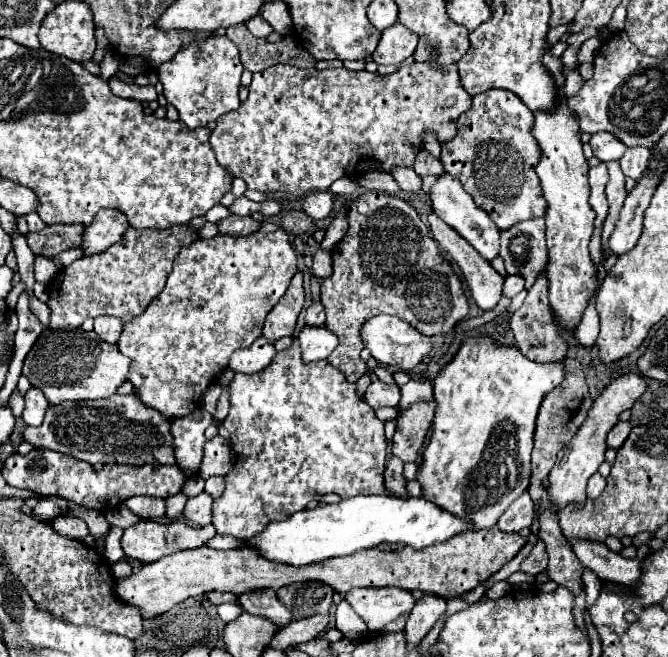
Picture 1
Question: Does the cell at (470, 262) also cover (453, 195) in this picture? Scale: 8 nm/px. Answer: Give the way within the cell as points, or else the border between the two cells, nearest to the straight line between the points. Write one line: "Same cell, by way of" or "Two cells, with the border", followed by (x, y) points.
Two cells, with the border (433, 213), (440, 220), (448, 224), (448, 226), (451, 226), (468, 244), (471, 244), (482, 258), (490, 261)

